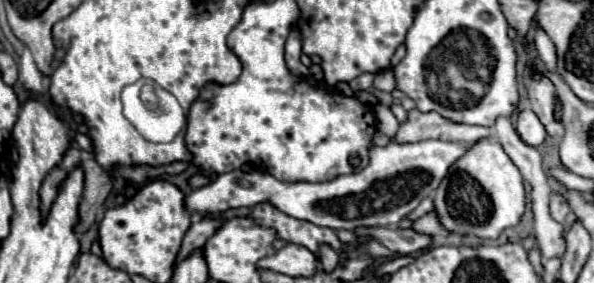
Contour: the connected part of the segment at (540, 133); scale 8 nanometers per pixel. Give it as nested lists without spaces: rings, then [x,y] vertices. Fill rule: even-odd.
[[[523,110],[519,112],[519,120],[517,120],[517,132],[521,136],[523,142],[527,142],[529,146],[539,146],[545,142],[547,132],[545,126],[539,122],[537,114],[533,110]]]

